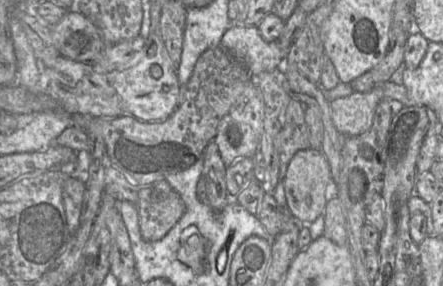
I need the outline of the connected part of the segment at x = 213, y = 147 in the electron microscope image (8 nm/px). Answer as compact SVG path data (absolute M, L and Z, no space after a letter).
M211 140L203 152L203 167L196 185L196 195L200 202L214 212L221 212L228 204L235 202L226 186L226 166L218 146Z

